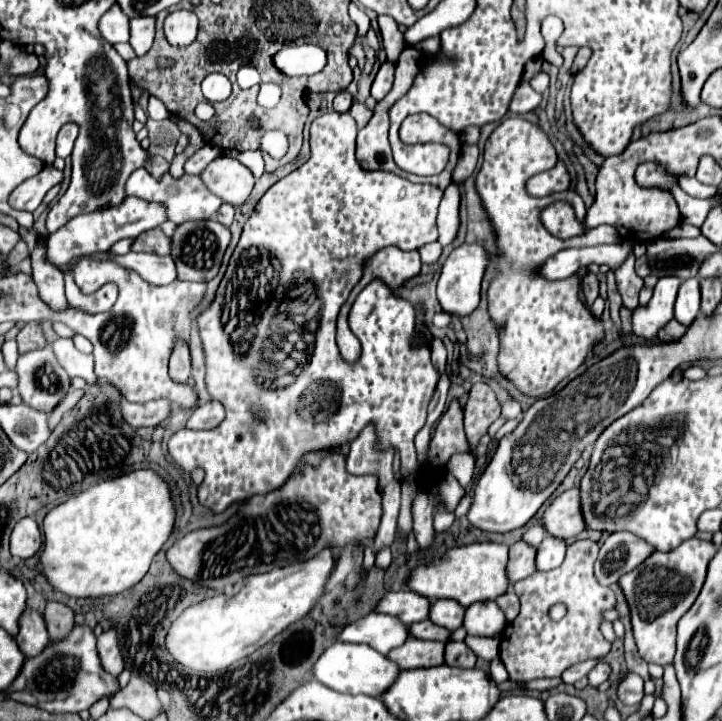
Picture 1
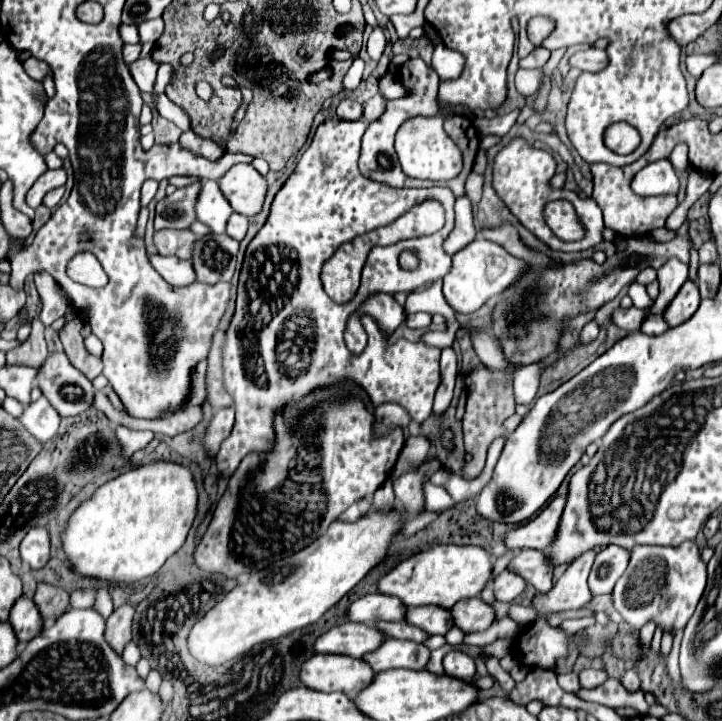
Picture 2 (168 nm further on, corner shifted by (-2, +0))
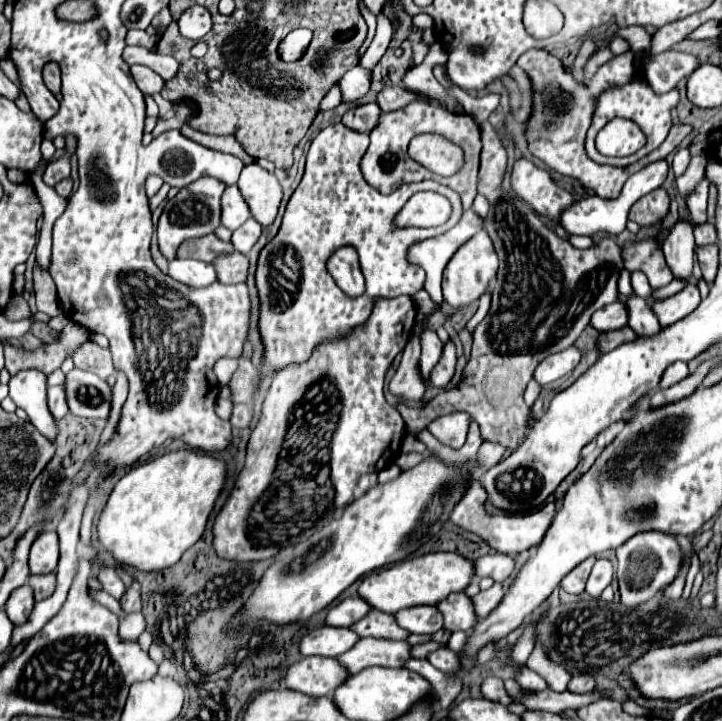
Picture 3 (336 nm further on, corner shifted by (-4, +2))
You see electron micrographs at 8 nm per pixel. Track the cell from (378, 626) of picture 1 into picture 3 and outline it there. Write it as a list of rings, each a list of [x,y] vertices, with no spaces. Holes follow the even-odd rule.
[[[319,627],[301,639],[301,655],[339,657],[361,637],[349,627]]]

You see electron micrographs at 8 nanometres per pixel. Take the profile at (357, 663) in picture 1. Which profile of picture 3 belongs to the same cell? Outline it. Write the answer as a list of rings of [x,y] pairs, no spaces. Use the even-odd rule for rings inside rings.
[[[303,657],[299,663],[289,667],[283,683],[305,695],[321,697],[333,695],[347,677],[349,671],[333,657]]]

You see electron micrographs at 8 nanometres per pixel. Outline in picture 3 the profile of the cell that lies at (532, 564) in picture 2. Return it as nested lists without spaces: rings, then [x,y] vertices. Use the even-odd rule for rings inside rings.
[[[489,553],[475,561],[477,571],[475,577],[491,577],[495,581],[505,581],[515,569],[515,557],[503,553]]]

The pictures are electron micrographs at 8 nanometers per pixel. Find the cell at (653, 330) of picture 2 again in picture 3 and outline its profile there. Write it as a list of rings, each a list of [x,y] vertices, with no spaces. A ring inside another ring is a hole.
[[[633,295],[631,299],[625,301],[625,305],[629,307],[629,327],[639,335],[639,337],[647,337],[653,335],[661,329],[651,305],[647,299],[641,299],[637,295]]]

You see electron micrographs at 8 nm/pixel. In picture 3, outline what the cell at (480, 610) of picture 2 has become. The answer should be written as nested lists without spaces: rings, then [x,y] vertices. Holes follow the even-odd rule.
[[[465,593],[449,595],[449,599],[443,599],[437,609],[443,613],[445,629],[449,631],[471,631],[477,625],[473,601]]]

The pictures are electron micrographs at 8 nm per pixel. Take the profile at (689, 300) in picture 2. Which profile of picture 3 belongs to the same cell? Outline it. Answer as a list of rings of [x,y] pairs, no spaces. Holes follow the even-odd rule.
[[[687,283],[677,295],[673,295],[669,299],[651,303],[661,327],[673,325],[675,321],[687,317],[691,311],[697,309],[697,305],[699,305],[699,289],[693,283]]]

